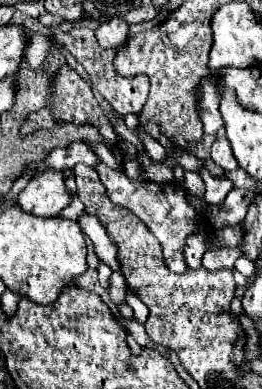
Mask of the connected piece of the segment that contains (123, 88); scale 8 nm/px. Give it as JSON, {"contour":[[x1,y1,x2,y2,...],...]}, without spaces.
{"contour":[[75,27,71,31,55,31,55,39,61,47,65,47,69,53,73,53,73,57,85,67,89,79,93,81,93,87,111,103,111,107,119,113,119,115,127,115,127,113,139,113,147,101,149,95,149,77,143,75,135,75,135,77,119,77,113,69,113,57,115,51,113,49,101,49,97,43,97,37,91,29,81,29]]}

